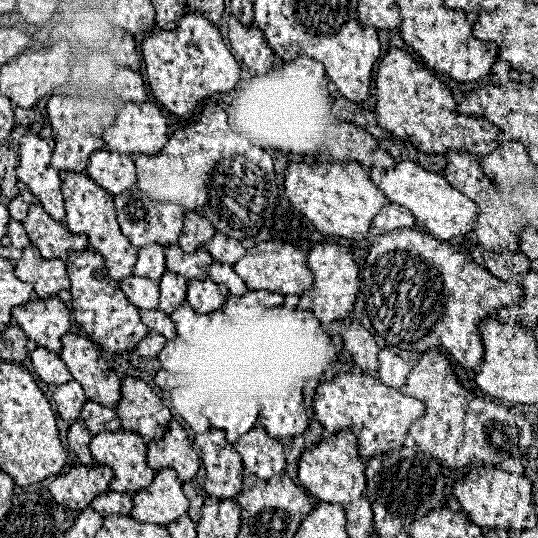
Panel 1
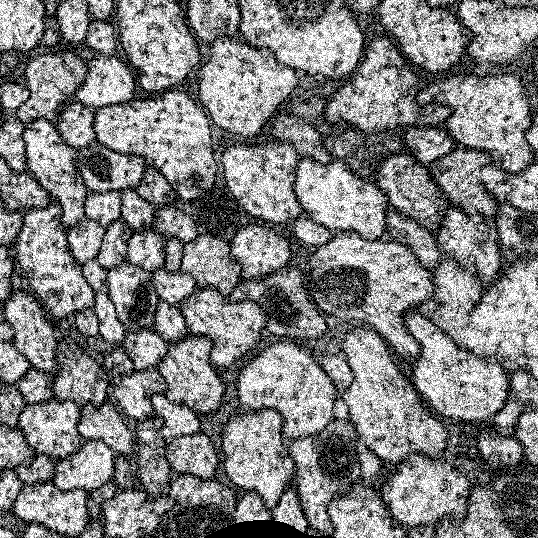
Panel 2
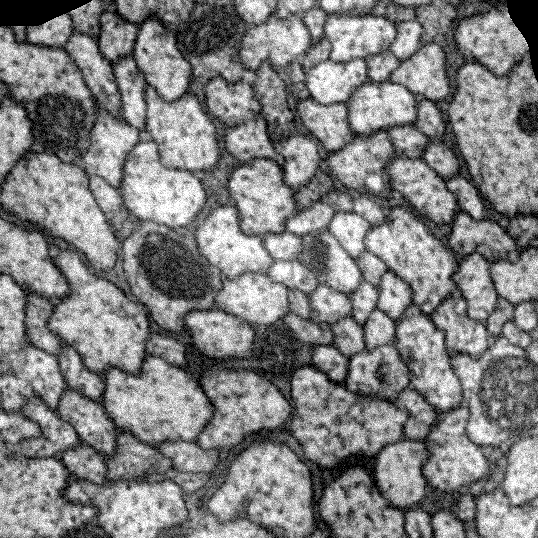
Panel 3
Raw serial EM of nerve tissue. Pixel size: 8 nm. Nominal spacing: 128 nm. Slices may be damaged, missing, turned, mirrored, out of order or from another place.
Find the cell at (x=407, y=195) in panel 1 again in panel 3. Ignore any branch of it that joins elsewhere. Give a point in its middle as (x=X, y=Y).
(x=162, y=402)

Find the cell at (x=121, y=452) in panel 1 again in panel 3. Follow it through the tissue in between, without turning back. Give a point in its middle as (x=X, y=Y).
(x=377, y=105)

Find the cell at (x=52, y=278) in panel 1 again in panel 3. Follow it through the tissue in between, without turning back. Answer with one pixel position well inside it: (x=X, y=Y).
(x=472, y=277)

